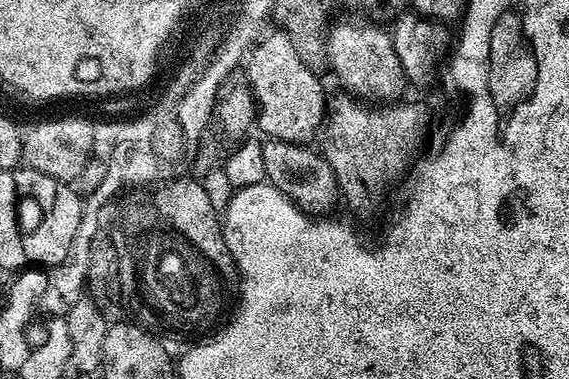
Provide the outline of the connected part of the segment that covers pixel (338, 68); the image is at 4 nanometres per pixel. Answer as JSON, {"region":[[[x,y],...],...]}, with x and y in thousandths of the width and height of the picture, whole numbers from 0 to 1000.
{"region":[[[596,47],[573,71],[571,153],[605,240],[638,264],[687,264],[699,251],[694,245],[712,224],[712,208],[687,103],[682,82],[678,90],[638,47]]]}

